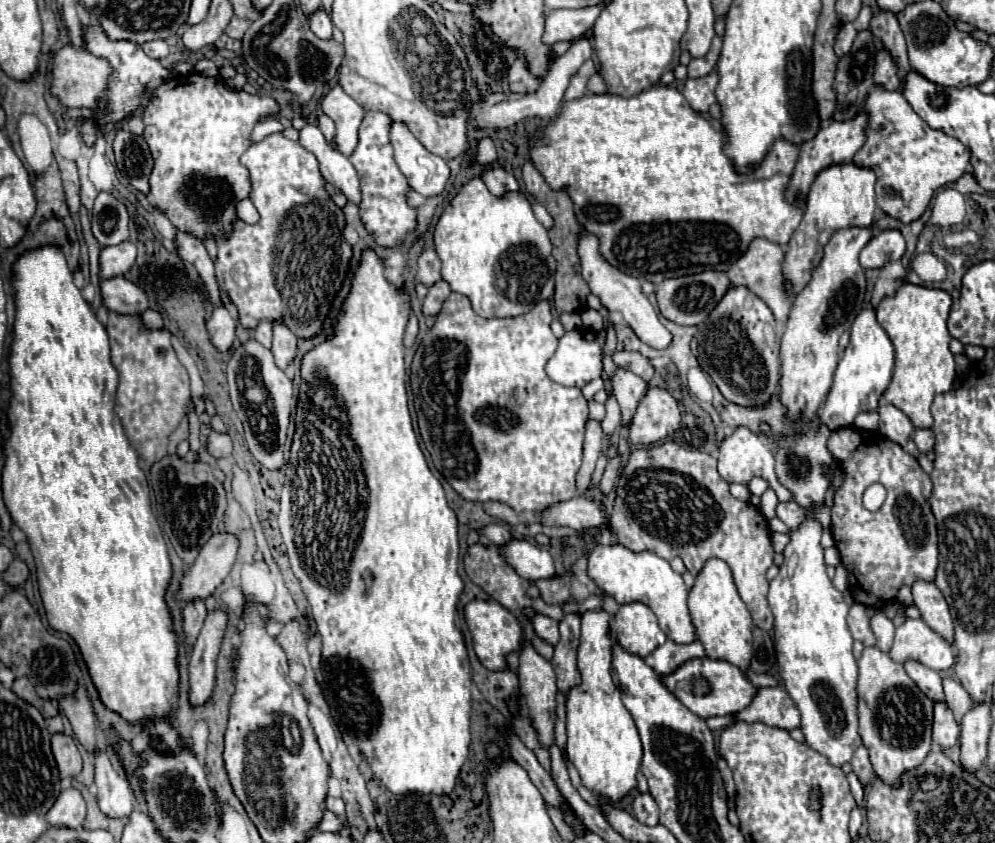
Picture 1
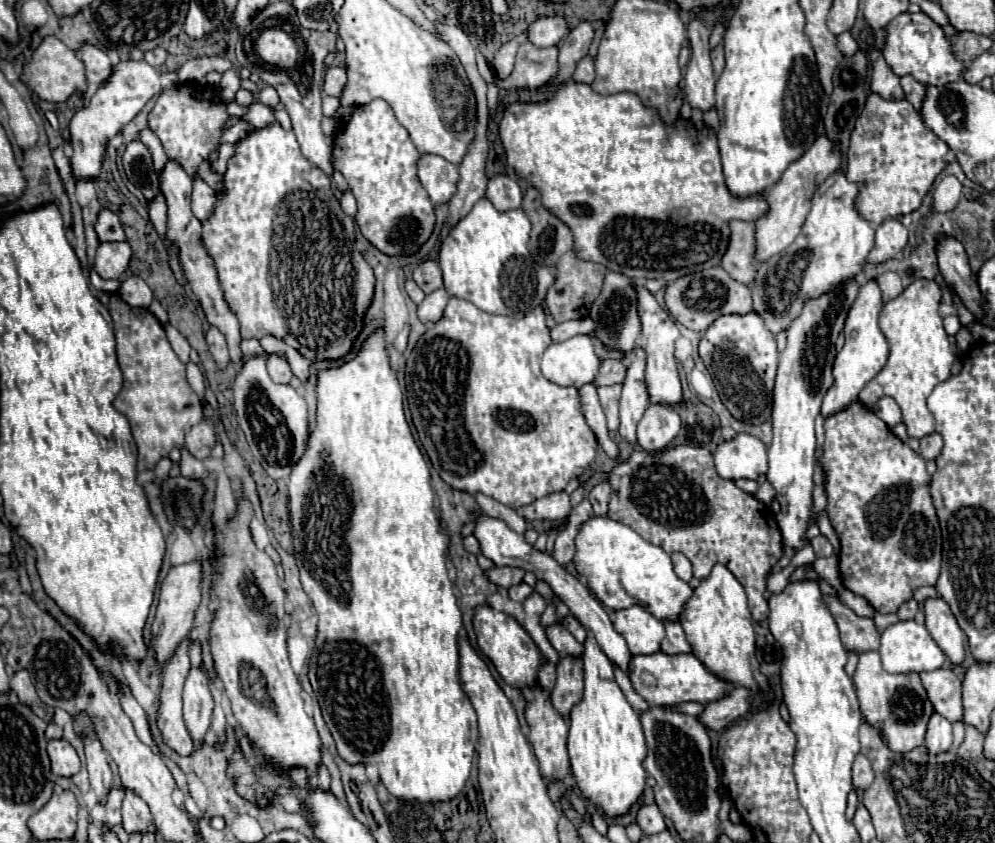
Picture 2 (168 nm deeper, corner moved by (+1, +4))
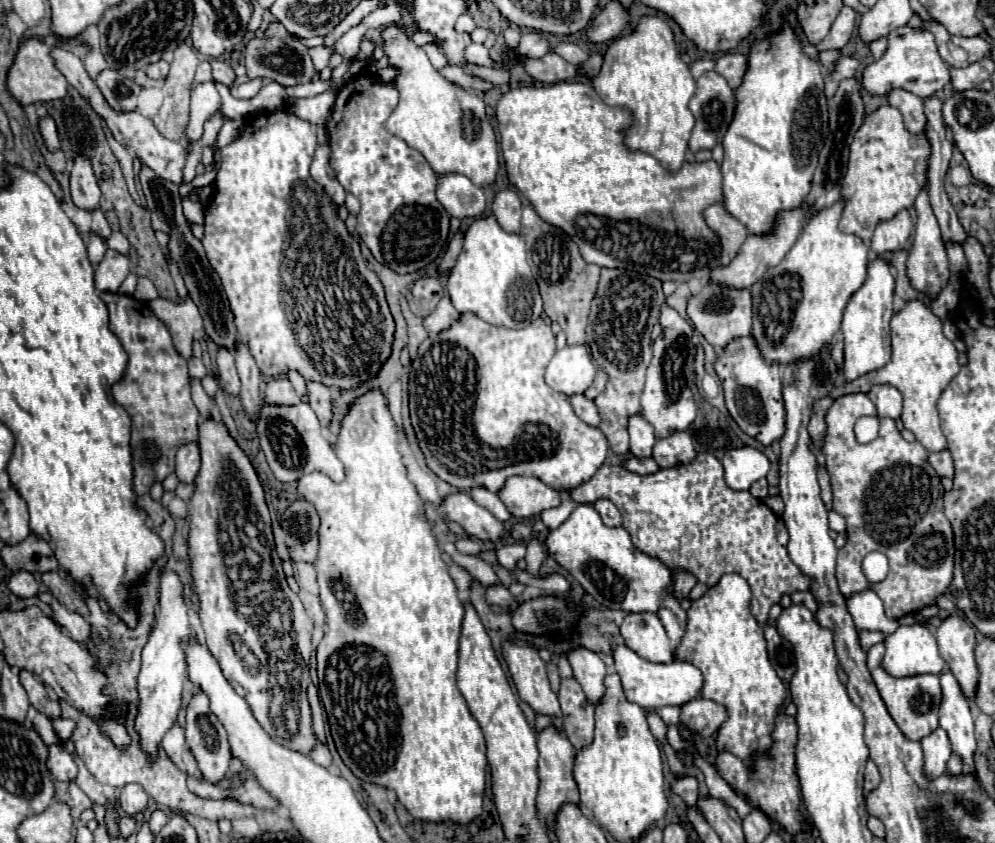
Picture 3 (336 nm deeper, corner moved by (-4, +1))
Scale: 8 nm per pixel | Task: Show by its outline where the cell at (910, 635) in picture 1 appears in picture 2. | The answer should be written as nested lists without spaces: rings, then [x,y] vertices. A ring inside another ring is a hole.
[[[905,620],[905,622],[897,622],[897,624],[889,626],[881,634],[879,654],[881,654],[881,660],[883,660],[883,668],[891,674],[911,674],[911,672],[921,674],[921,672],[937,670],[945,664],[943,650],[935,644],[935,640],[927,632],[927,628],[917,624],[915,620]]]

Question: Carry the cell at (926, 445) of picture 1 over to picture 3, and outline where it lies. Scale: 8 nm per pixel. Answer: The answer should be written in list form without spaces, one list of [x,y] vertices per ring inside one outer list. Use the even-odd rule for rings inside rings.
[[[948,449],[938,451],[938,453],[930,453],[928,461],[936,469],[938,475],[942,475],[942,477],[952,477],[954,475],[954,465],[952,465],[952,457],[950,457]]]

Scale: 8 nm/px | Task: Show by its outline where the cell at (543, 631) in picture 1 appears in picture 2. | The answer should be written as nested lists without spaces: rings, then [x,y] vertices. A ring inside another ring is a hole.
[[[553,624],[545,632],[547,632],[547,638],[549,638],[551,646],[559,652],[559,656],[563,656],[563,658],[581,658],[583,644],[577,642],[565,626]]]

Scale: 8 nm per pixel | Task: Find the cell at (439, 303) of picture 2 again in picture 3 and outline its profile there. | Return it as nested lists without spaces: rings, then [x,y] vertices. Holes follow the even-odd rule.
[[[444,295],[444,297],[440,299],[440,303],[436,305],[436,309],[424,319],[424,327],[426,327],[426,331],[430,331],[430,333],[440,333],[440,331],[448,329],[448,325],[452,325],[458,315],[460,315],[460,313],[454,309],[450,297]]]

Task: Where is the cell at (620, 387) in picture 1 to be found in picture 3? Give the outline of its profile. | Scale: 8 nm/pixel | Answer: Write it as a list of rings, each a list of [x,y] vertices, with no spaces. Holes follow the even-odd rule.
[[[640,413],[628,417],[628,433],[630,433],[630,453],[634,457],[650,457],[656,435],[652,425]]]

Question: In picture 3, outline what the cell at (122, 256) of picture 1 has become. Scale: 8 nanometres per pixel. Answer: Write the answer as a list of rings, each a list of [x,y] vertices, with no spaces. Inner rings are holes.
[[[108,249],[104,259],[102,259],[102,263],[96,269],[96,275],[94,275],[96,289],[98,291],[112,291],[112,293],[116,293],[120,283],[130,273],[128,267],[130,267],[130,259],[126,255]]]

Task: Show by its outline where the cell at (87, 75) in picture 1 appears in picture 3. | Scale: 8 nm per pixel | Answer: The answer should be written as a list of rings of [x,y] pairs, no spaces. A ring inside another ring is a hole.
[[[26,39],[16,55],[16,61],[8,73],[8,89],[10,93],[22,103],[40,103],[40,101],[56,101],[66,97],[68,93],[68,81],[66,77],[56,69],[56,61],[52,57],[52,49],[56,45],[40,39]]]

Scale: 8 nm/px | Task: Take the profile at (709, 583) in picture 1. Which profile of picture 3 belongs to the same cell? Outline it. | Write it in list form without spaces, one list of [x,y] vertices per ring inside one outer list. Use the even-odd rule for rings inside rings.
[[[726,573],[688,609],[686,637],[674,651],[676,659],[696,665],[704,675],[700,697],[712,699],[728,709],[728,721],[718,731],[718,751],[730,751],[748,761],[754,753],[764,753],[772,745],[772,725],[786,697],[784,683],[772,669],[766,653],[762,627],[750,613],[750,587],[736,575]]]

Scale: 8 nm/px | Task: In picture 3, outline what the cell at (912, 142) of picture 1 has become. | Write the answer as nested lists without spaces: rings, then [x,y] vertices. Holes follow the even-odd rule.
[[[882,105],[874,113],[866,115],[854,143],[850,145],[850,161],[842,193],[846,207],[840,219],[840,229],[870,241],[878,223],[890,221],[902,209],[910,209],[918,193],[926,187],[930,151],[926,135],[912,135],[904,127],[902,115],[896,107]]]

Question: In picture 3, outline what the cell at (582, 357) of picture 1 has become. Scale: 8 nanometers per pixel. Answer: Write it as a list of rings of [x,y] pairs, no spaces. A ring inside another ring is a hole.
[[[566,345],[556,351],[548,369],[546,383],[560,393],[584,393],[596,377],[596,365],[590,359],[586,345]]]

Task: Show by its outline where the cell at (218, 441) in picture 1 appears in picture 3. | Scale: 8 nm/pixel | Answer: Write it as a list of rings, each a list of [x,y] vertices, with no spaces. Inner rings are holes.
[[[196,441],[186,443],[176,453],[176,475],[184,483],[192,483],[200,471],[200,447]]]

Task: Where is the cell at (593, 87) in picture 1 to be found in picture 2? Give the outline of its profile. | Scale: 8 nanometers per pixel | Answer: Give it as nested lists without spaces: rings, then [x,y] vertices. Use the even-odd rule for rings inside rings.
[[[581,58],[575,64],[575,72],[573,72],[573,80],[575,82],[583,82],[583,84],[591,84],[595,78],[595,70],[593,70],[593,60],[591,58]]]

